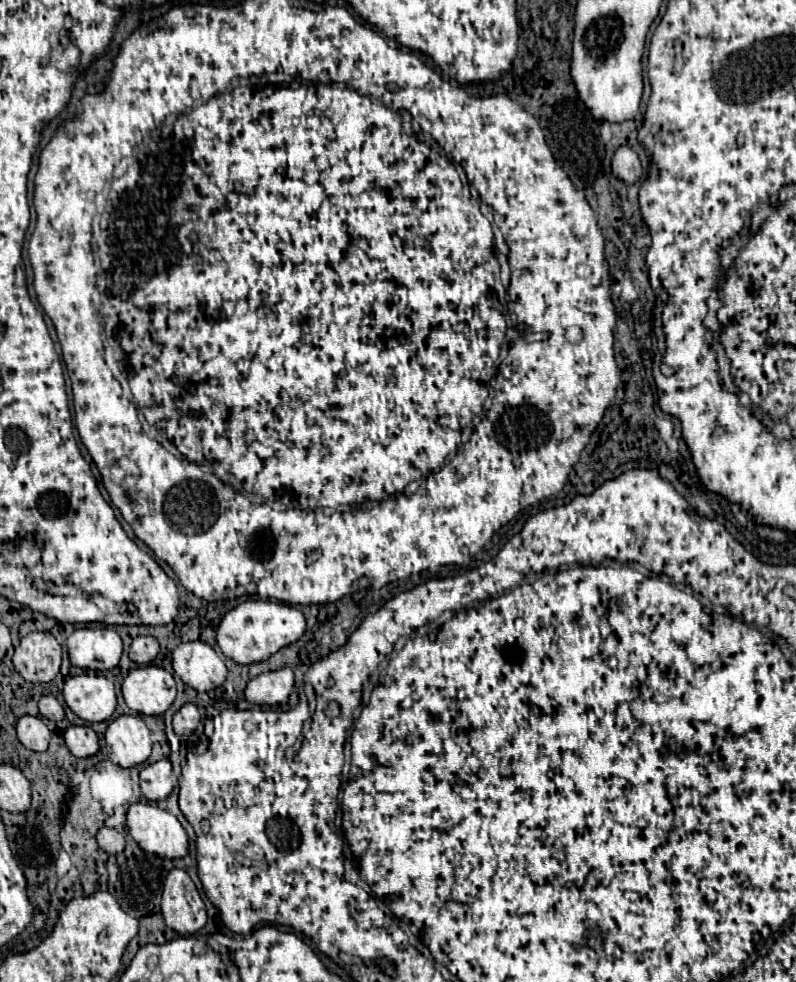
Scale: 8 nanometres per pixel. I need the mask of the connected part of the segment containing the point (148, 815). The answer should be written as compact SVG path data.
M134 803L128 809L126 827L132 839L146 853L164 859L188 855L188 833L180 821L154 803Z

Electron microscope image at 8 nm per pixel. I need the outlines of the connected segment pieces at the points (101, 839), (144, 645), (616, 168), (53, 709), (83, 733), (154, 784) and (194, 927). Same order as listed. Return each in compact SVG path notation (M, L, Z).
M102 827L96 835L96 841L98 841L100 849L104 849L106 853L120 853L120 851L124 851L124 845L126 845L124 835L110 827Z
M136 637L130 645L130 659L138 665L148 665L158 655L160 647L154 637Z
M620 147L612 157L612 173L628 183L636 183L642 175L642 165L638 155L630 147Z
M44 695L40 699L40 713L44 717L48 717L50 721L62 721L64 719L64 709L54 695Z
M78 725L68 727L66 733L64 733L64 739L66 739L66 747L70 749L70 753L74 757L92 757L100 749L98 735L88 725L84 725L84 727L78 727Z
M160 759L152 765L146 765L140 771L140 789L148 801L166 799L177 785L177 777L173 773L168 759Z
M172 869L164 881L162 917L166 927L180 935L196 933L208 921L206 905L198 889L182 869Z

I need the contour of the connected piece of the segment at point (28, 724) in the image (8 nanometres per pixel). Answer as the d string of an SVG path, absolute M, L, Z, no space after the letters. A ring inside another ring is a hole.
M24 715L18 721L16 729L18 729L18 739L26 749L32 749L32 751L46 751L48 749L50 731L40 717Z

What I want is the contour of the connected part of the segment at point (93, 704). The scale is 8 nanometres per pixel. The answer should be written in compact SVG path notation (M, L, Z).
M84 673L64 683L66 705L86 723L106 721L116 709L116 693L112 681L102 673Z

